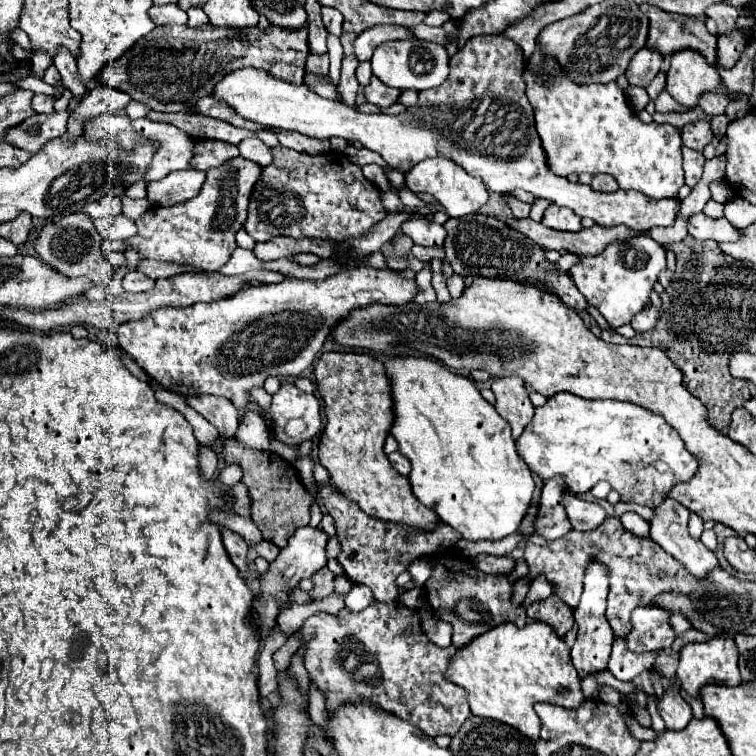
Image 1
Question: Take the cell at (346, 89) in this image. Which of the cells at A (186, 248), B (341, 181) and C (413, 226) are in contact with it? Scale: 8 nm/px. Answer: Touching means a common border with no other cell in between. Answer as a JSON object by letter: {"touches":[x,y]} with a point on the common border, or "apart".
{"A":"apart","B":"apart","C":"apart"}

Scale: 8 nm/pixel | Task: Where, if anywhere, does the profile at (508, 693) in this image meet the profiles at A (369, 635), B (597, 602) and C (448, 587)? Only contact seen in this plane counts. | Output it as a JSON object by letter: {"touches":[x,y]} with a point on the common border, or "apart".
{"A":{"touches":[455,684]},"B":{"touches":[573,664]},"C":{"touches":[489,630]}}

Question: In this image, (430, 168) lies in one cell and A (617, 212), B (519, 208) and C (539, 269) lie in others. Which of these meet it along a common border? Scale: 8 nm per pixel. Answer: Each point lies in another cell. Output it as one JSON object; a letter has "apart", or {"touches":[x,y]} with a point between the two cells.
{"A":{"touches":[455,163]},"B":"apart","C":{"touches":[464,215]}}

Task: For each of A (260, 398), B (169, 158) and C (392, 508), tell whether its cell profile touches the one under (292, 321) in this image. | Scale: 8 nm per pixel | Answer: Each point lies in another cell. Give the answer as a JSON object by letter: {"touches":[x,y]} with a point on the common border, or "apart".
{"A":{"touches":[252,389]},"B":"apart","C":{"touches":[314,361]}}

